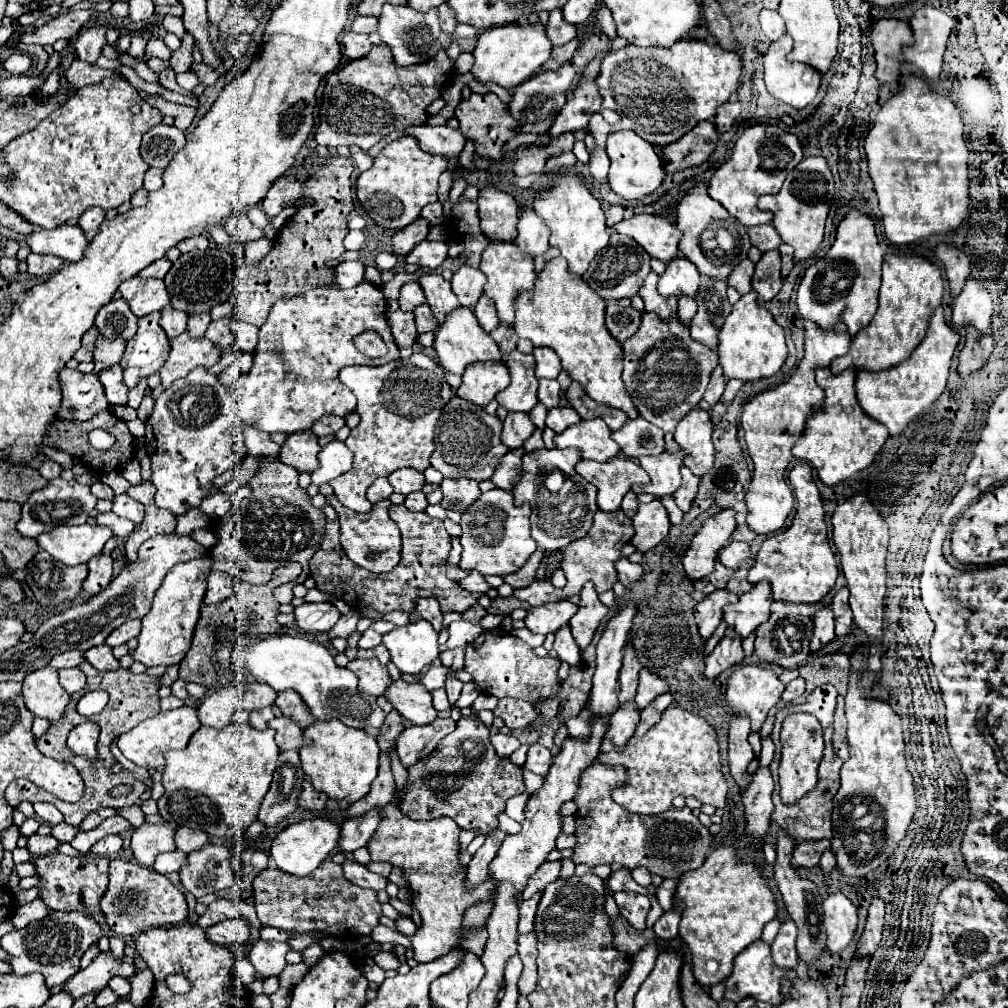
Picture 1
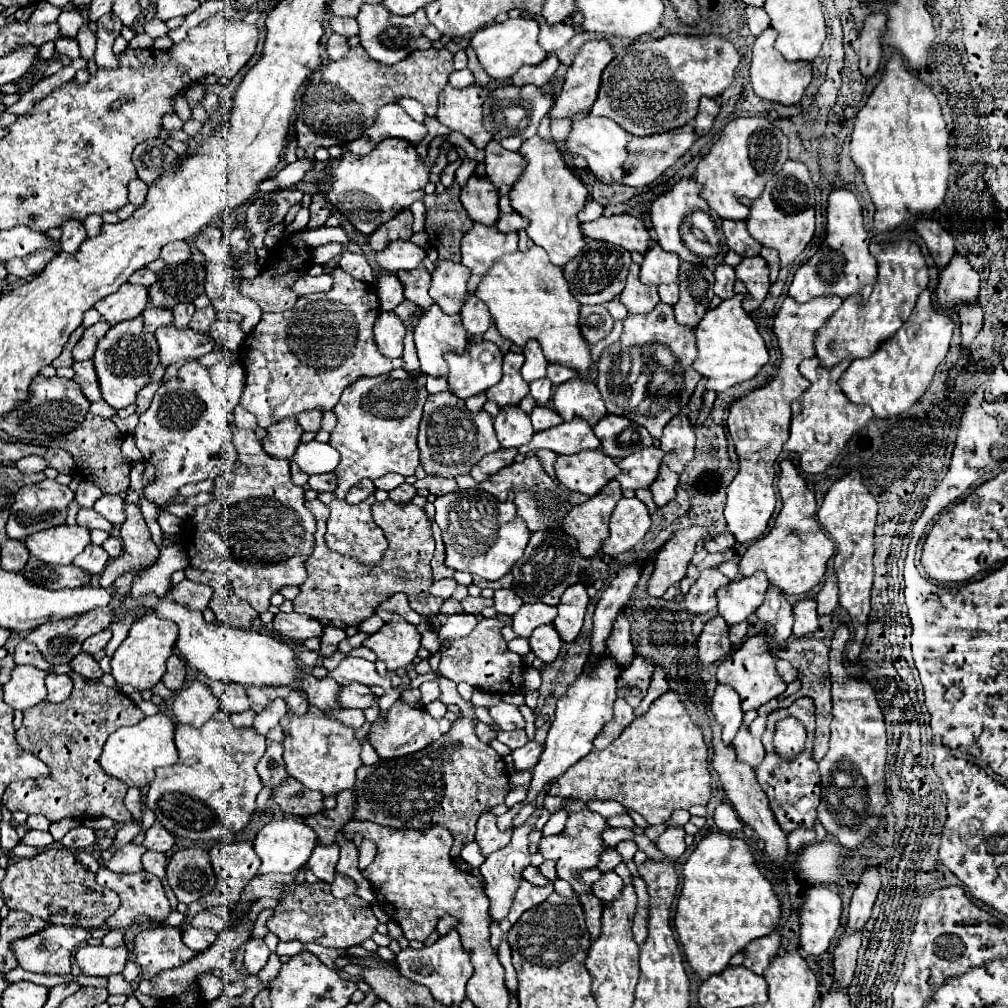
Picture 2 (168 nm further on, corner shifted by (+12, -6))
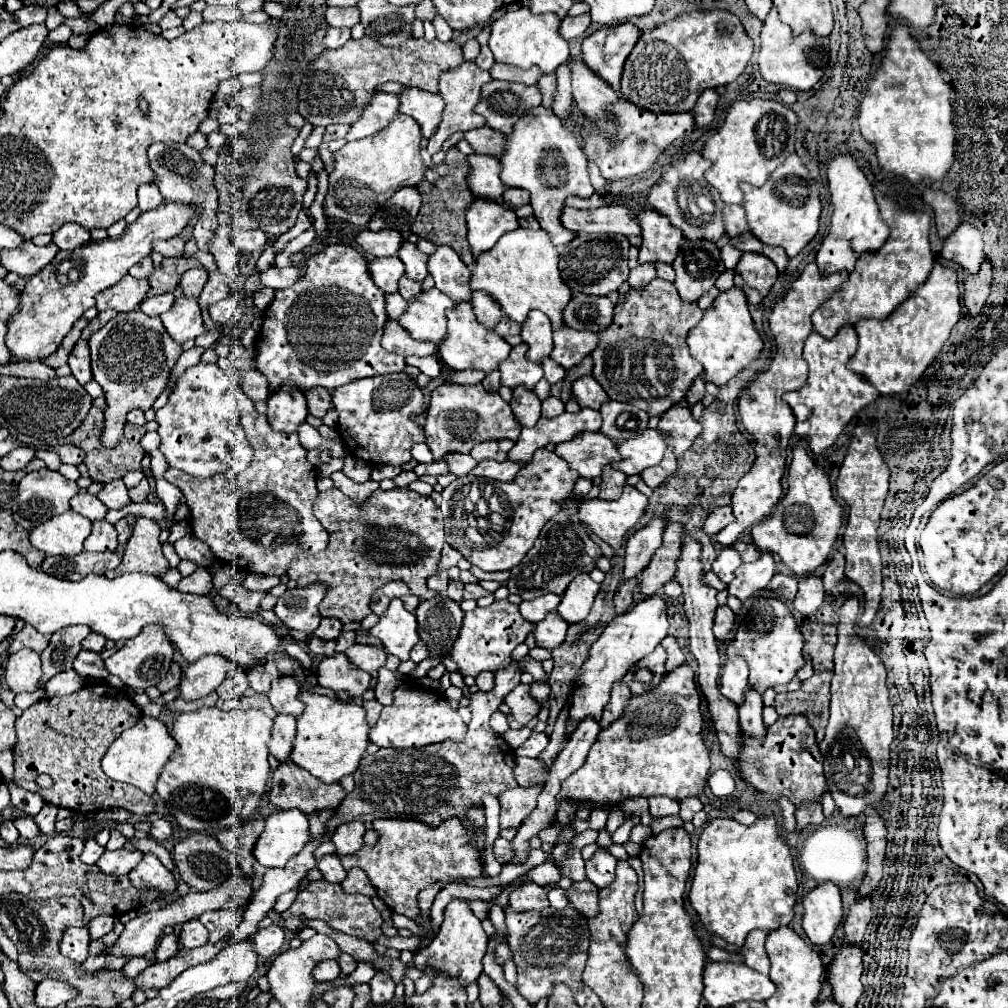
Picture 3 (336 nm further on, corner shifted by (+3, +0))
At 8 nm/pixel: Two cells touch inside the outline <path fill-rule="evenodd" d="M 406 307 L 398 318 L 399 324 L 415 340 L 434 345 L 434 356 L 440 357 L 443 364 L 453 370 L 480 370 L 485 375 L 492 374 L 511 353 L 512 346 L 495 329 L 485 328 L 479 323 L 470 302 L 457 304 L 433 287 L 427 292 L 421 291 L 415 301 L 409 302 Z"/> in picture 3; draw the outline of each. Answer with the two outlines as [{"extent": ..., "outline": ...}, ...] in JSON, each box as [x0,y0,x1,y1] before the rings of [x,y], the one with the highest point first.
[{"extent":[398,288,457,357],"outline":[[[438,288],[421,291],[414,302],[409,302],[405,312],[398,318],[399,324],[411,337],[421,342],[430,342],[440,357],[443,340],[447,338],[447,310],[455,310],[457,303]]]},{"extent":[440,302,512,375],"outline":[[[470,302],[458,304],[455,310],[447,310],[447,338],[443,340],[440,358],[451,369],[480,370],[485,375],[494,373],[511,353],[512,346],[501,338],[495,329],[482,326],[473,312]]]}]

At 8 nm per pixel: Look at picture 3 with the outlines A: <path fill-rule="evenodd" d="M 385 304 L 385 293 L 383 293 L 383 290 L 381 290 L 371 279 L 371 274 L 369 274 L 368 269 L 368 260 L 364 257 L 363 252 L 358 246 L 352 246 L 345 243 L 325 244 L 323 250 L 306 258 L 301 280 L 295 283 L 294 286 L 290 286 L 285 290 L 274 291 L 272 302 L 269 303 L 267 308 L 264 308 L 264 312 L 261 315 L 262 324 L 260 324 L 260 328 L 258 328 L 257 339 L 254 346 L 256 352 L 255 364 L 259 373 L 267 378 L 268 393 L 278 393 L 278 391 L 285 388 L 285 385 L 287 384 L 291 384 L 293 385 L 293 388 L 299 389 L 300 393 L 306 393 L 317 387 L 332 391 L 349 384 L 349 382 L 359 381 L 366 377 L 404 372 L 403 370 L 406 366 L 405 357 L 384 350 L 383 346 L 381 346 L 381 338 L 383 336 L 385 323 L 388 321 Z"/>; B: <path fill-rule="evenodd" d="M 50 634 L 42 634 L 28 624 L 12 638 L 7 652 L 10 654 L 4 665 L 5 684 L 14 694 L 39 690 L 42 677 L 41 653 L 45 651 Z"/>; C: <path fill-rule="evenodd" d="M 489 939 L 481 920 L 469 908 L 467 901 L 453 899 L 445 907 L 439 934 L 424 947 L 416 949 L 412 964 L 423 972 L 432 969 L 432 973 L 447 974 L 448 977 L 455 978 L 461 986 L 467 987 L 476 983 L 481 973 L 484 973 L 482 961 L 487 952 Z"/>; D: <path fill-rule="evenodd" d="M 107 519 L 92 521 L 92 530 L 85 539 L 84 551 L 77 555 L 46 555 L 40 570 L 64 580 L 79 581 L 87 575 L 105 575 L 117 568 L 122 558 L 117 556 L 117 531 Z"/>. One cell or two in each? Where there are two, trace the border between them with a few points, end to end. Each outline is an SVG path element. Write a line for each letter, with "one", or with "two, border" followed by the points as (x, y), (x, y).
A: one
B: two, border (10, 654), (19, 649), (27, 648), (32, 649), (39, 655)
C: one
D: two, border (84, 551), (99, 552), (114, 552)

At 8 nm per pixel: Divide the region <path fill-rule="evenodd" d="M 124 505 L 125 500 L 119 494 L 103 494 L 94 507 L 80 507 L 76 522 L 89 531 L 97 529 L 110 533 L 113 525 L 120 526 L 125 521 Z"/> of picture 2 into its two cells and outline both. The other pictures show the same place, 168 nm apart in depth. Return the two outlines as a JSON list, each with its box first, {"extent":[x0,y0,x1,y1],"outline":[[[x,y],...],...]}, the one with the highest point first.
[{"extent":[94,494,125,526],"outline":[[[103,494],[94,503],[94,511],[104,516],[112,525],[120,526],[125,521],[125,500],[119,494]]]},{"extent":[76,507,113,533],"outline":[[[94,507],[92,508],[81,508],[78,510],[76,514],[76,522],[79,526],[89,529],[102,530],[108,533],[113,529],[113,525],[111,522],[108,522],[104,518],[104,516],[99,515],[98,512],[94,511]]]}]

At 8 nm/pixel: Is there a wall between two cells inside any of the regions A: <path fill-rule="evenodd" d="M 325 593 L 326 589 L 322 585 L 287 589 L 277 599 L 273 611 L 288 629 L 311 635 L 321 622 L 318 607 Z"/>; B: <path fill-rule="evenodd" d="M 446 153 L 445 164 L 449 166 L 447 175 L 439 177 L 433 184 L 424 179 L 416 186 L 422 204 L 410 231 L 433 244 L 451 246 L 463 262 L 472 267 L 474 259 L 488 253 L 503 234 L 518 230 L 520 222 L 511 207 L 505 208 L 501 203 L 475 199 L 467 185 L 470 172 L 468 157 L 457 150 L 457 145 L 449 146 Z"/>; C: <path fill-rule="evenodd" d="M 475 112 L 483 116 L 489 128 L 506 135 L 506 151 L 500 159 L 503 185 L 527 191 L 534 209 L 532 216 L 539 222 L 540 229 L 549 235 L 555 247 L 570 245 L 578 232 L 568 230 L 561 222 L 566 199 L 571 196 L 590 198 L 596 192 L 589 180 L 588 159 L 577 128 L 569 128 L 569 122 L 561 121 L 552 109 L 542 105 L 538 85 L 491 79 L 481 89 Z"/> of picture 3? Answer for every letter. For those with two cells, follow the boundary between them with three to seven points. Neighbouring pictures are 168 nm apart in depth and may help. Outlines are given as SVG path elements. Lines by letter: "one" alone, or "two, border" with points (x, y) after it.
A: one
B: two, border (476, 199), (470, 205), (465, 215), (467, 244), (474, 258)
C: two, border (542, 105), (527, 111), (514, 123), (513, 128), (506, 135)

